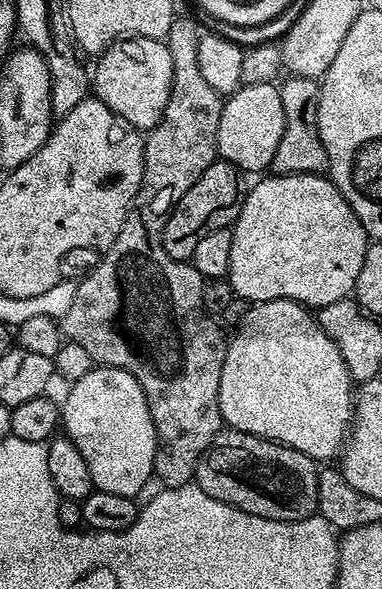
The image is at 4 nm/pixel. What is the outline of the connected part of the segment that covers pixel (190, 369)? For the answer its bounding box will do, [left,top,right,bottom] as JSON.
[62,17,226,488]

